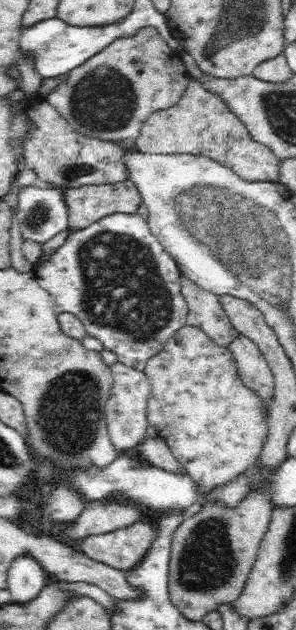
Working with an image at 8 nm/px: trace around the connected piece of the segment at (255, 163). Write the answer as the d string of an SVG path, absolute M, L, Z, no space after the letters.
M189 75L177 102L155 111L143 122L135 148L149 154L205 156L231 169L243 180L278 182L278 158L271 147L253 139L247 125L231 110L223 96L205 87L195 75Z

